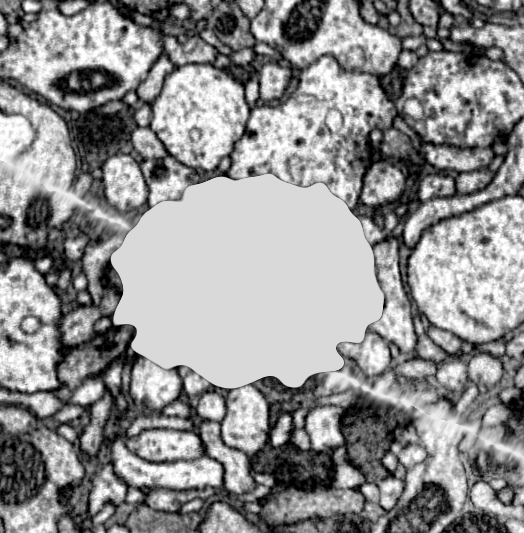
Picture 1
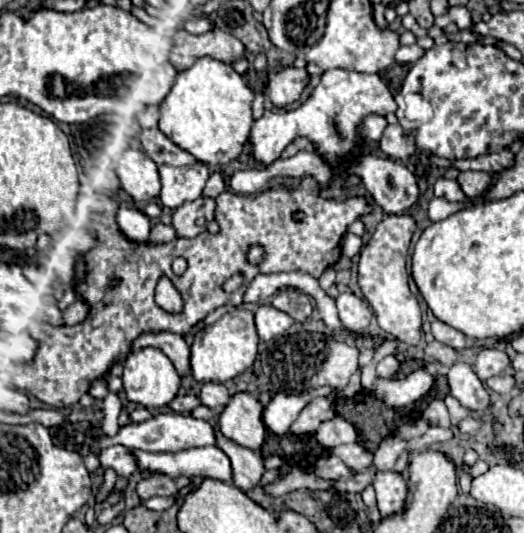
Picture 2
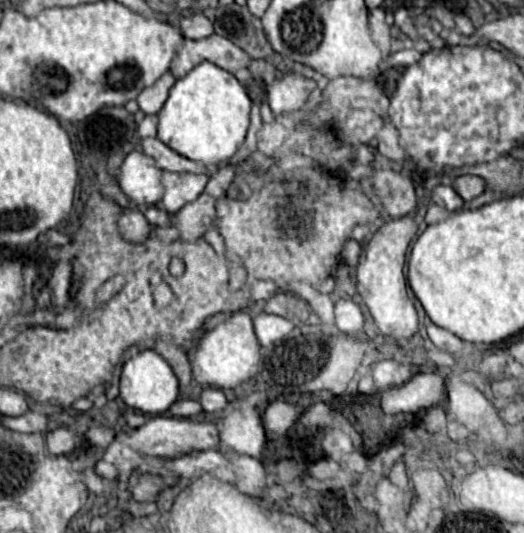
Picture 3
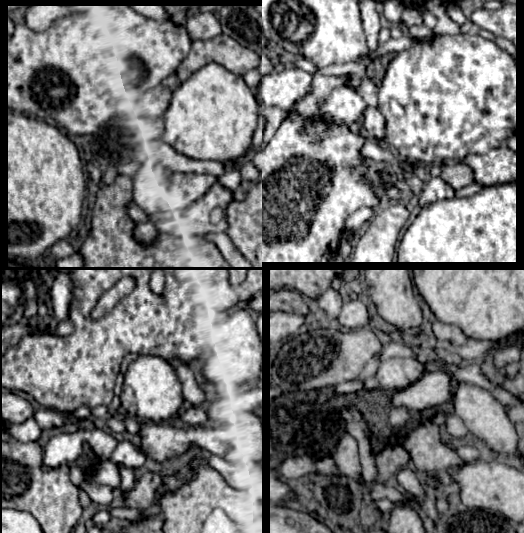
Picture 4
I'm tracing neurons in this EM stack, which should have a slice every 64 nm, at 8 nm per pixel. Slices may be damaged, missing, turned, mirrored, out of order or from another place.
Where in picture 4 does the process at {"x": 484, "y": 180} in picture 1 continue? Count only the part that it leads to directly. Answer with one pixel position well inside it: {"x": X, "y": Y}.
{"x": 459, "y": 176}

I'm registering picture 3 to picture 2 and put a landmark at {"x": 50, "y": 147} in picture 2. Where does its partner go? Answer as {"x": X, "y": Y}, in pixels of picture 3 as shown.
{"x": 52, "y": 142}

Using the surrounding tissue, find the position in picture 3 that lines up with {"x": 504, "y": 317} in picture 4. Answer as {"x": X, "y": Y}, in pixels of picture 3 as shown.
{"x": 498, "y": 319}

